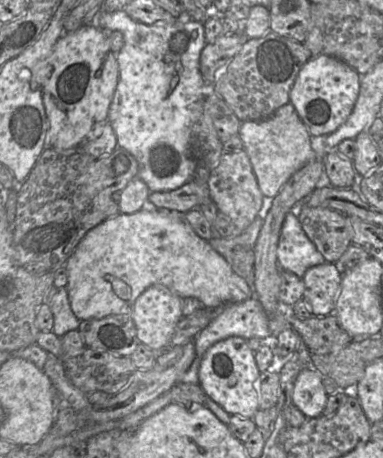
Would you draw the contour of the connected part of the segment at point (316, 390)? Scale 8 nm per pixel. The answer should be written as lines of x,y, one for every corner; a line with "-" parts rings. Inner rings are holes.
303,369
294,384
292,402
306,418
317,418
322,415
328,395
318,372

